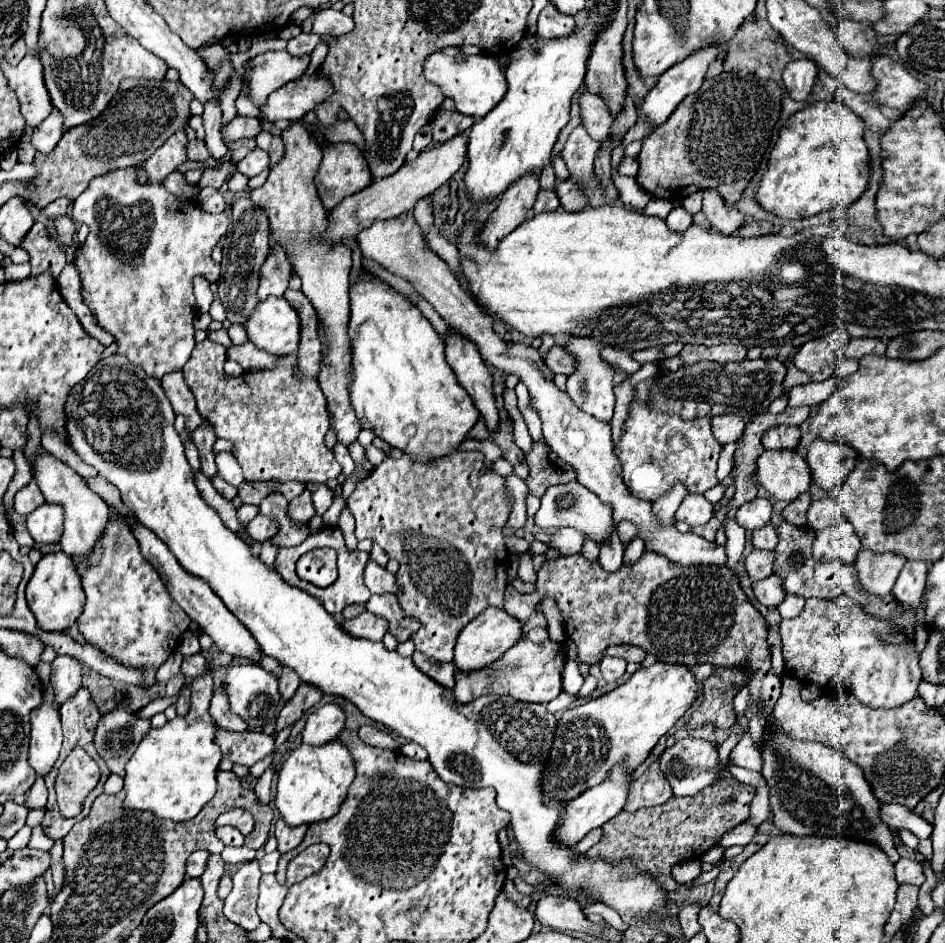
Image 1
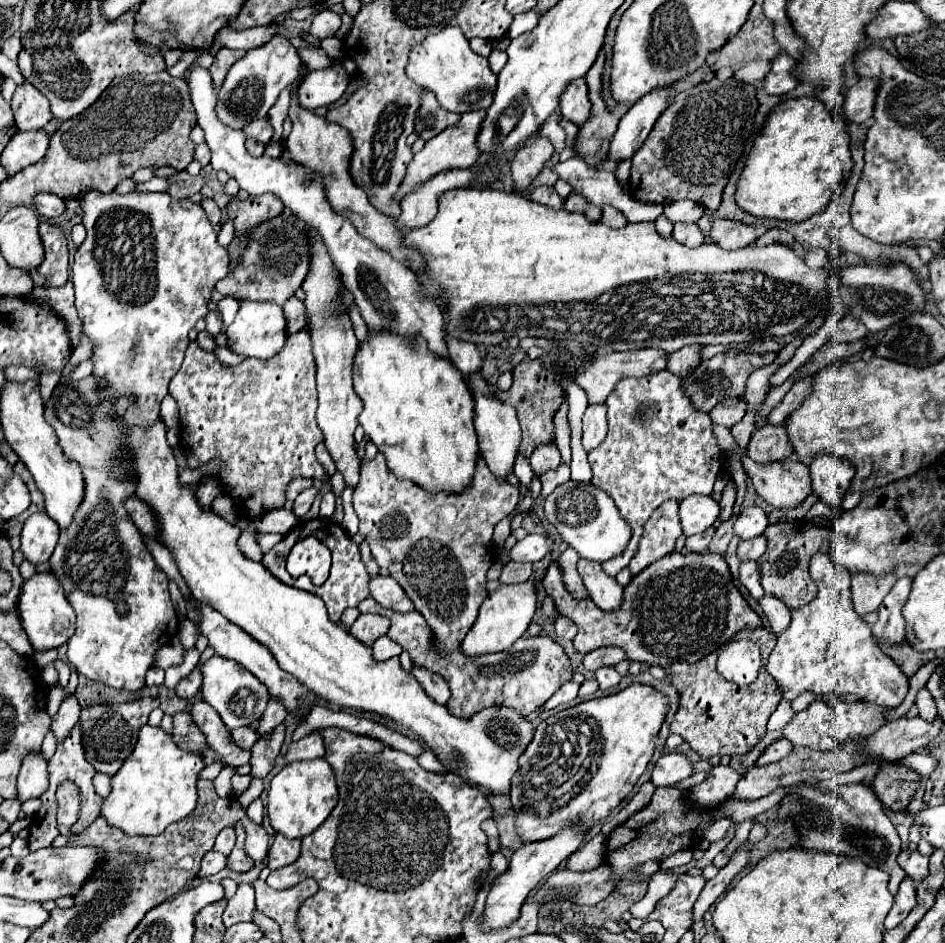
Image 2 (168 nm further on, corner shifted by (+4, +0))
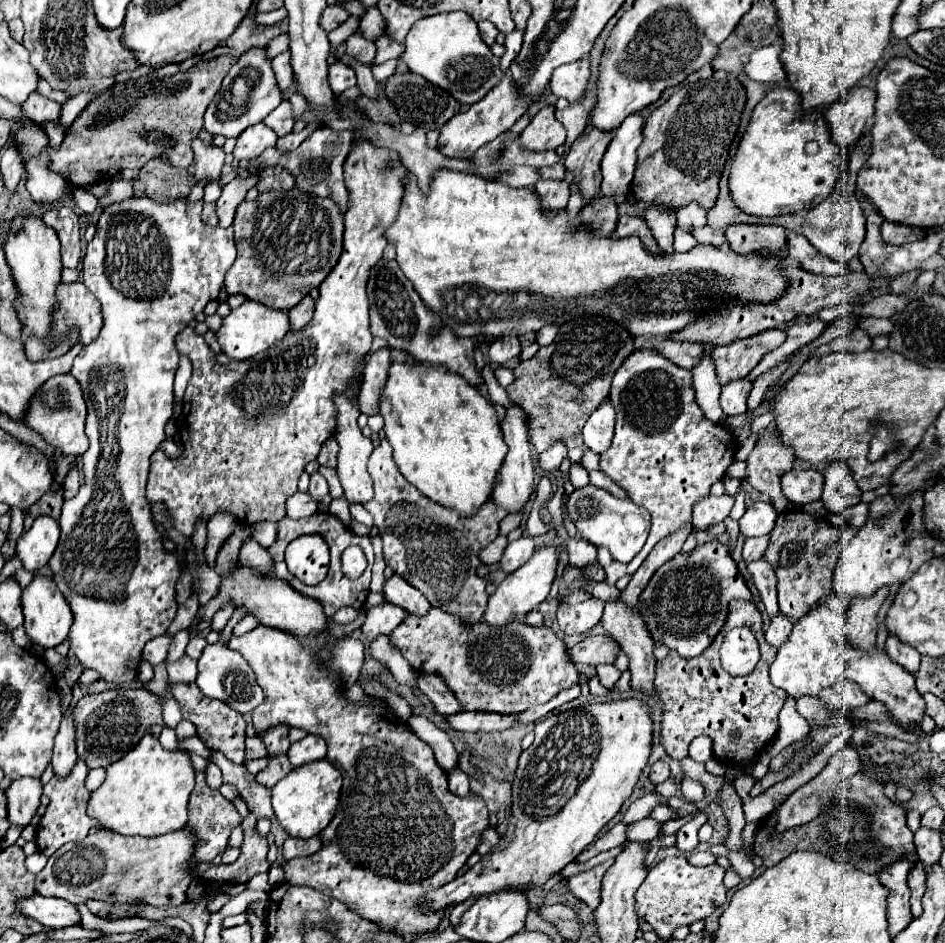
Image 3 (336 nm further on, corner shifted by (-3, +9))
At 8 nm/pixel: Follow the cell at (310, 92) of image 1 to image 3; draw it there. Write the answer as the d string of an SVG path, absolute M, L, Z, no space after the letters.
M334 62L328 68L328 84L334 94L342 94L346 88L352 88L356 84L354 70L342 62Z

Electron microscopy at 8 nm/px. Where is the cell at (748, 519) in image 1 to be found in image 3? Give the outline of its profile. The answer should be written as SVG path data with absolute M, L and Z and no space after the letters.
M754 502L744 516L738 520L740 522L740 532L748 536L764 536L770 534L774 528L774 522L778 518L778 512L772 508L768 502Z

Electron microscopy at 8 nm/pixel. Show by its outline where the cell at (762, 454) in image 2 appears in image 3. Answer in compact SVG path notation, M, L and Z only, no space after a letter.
M768 426L760 440L756 442L752 454L748 456L748 476L746 480L758 492L764 492L772 498L772 506L776 512L788 510L790 502L784 498L780 490L780 478L792 470L794 464L794 448L788 448L778 436L776 428Z

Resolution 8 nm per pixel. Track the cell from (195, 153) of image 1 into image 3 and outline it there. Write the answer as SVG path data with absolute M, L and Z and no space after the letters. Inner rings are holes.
M218 56L208 62L198 62L188 72L178 72L170 78L134 78L116 82L116 86L100 94L82 110L58 148L46 146L50 156L48 168L64 176L76 188L114 180L122 170L140 170L154 158L168 158L174 166L188 168L194 158L190 144L202 132L202 116L234 60L236 58L232 56ZM150 132L162 132L170 144L166 148L152 144L148 140Z

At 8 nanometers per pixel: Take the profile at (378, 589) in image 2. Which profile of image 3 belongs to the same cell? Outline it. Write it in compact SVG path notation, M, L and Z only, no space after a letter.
M396 574L386 580L384 598L386 598L386 602L398 604L406 612L414 612L414 614L420 614L420 616L426 614L428 608L430 608L430 602L426 600L426 596Z

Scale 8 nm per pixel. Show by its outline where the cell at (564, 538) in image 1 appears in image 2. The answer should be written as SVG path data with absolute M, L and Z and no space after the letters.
M527 535L521 541L515 543L515 547L509 551L511 561L529 561L535 563L543 559L545 553L549 553L555 545L555 539L551 535Z

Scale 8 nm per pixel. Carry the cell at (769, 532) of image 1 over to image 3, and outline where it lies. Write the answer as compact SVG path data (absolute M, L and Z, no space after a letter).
M760 536L760 538L746 538L744 542L744 548L742 548L742 558L744 562L754 562L758 558L762 558L766 546L770 542L770 536Z

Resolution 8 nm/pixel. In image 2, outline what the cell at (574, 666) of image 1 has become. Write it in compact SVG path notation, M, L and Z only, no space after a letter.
M567 681L543 707L545 707L545 711L549 711L549 709L555 709L557 705L563 705L563 703L569 703L569 701L573 701L575 697L577 697L577 693L579 693L579 685L577 683L573 683L573 681Z

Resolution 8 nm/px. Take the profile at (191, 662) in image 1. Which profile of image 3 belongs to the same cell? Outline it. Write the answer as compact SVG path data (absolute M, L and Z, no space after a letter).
M168 634L150 640L150 644L146 644L146 648L144 648L142 658L144 658L144 660L150 660L152 666L164 662L164 660L166 660L166 654L168 654L168 648L170 648L170 644L172 644L172 640L174 640L174 638L168 636Z

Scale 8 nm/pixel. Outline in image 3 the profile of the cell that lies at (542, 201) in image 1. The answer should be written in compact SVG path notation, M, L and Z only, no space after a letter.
M538 180L534 188L544 198L544 208L550 208L552 212L566 208L570 198L568 180Z

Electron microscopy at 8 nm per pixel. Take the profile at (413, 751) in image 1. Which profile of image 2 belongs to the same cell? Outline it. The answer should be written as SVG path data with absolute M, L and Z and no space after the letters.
M425 749L425 753L419 755L417 761L419 761L419 765L423 769L427 769L427 771L431 771L435 775L447 775L447 769L443 769L443 765L439 765L439 761L435 761L435 755L429 749Z

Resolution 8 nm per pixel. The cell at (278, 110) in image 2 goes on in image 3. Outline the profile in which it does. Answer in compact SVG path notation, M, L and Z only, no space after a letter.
M282 52L274 58L274 72L276 72L276 78L278 78L280 90L286 92L292 84L292 68L290 68L290 54L288 52Z

